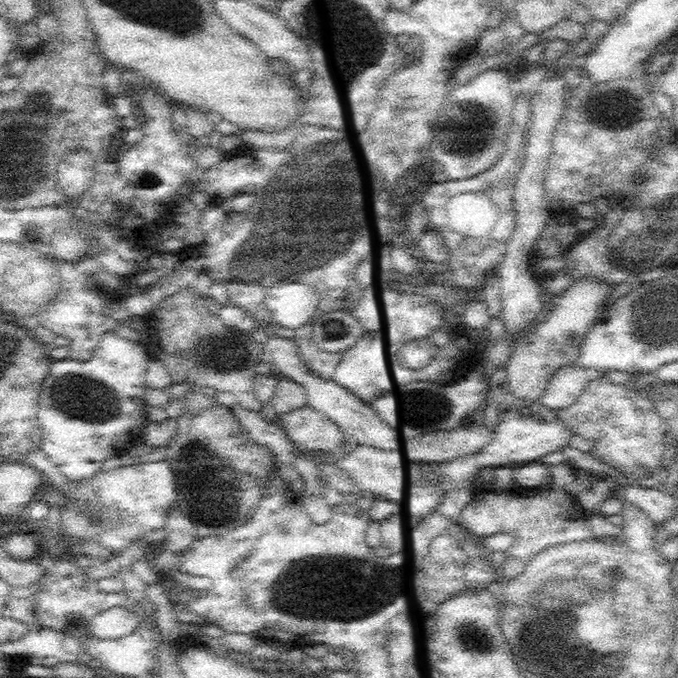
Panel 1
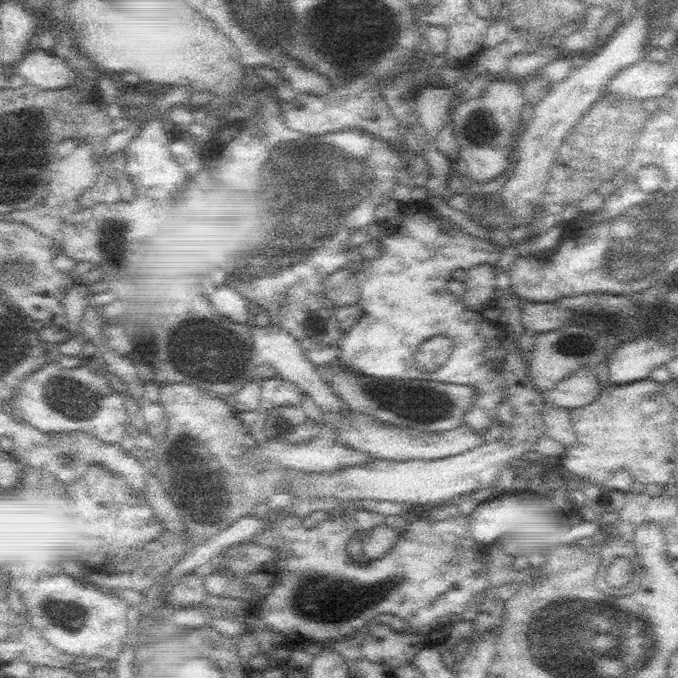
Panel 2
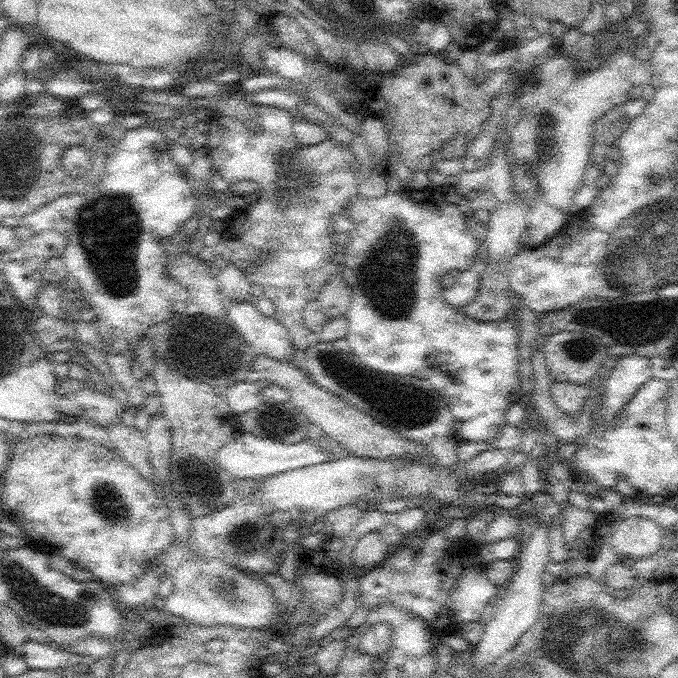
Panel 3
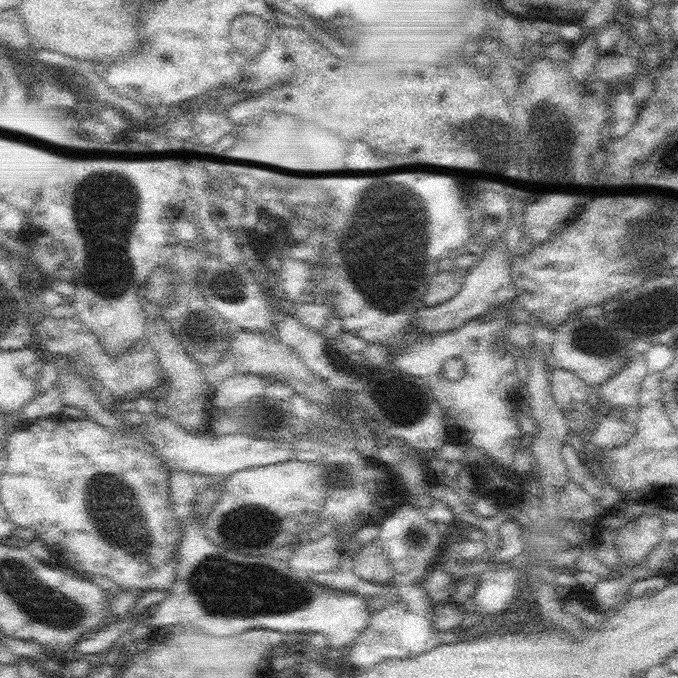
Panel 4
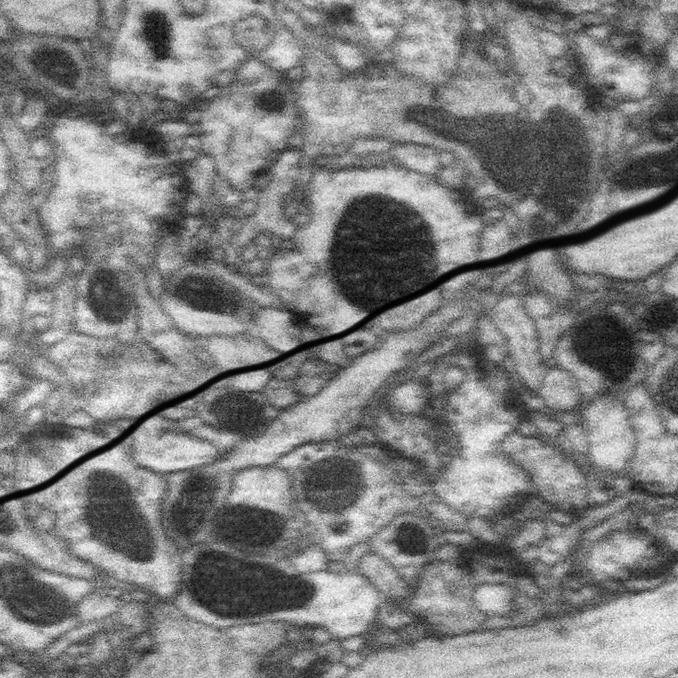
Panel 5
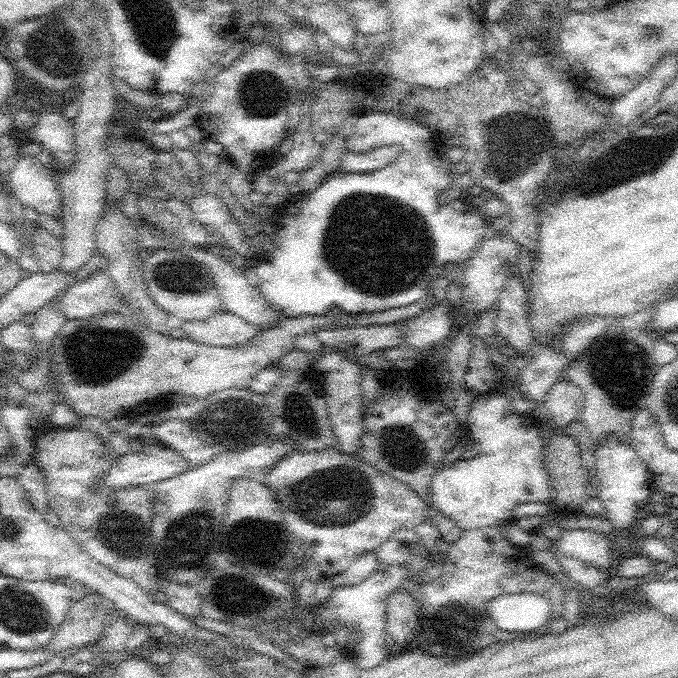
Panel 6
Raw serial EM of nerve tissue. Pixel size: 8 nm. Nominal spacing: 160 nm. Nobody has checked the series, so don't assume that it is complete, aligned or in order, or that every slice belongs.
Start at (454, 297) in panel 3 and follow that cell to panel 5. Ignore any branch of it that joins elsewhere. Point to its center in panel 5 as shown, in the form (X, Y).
(411, 313)

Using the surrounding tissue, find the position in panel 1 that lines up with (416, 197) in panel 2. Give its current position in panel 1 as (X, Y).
(398, 200)

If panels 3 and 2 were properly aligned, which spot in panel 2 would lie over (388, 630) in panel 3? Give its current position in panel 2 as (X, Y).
(388, 630)

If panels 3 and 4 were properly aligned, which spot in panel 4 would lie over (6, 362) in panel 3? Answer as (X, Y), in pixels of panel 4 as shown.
(7, 353)

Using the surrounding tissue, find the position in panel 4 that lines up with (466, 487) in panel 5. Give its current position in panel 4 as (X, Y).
(471, 489)

